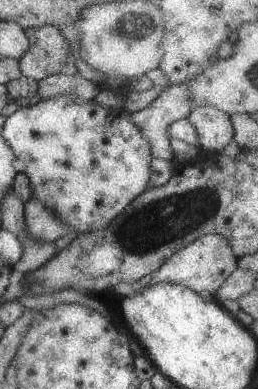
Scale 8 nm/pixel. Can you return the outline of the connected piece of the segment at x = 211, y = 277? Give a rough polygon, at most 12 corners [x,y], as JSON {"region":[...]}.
{"region":[[218,234],[167,257],[149,284],[212,298],[237,258]]}

